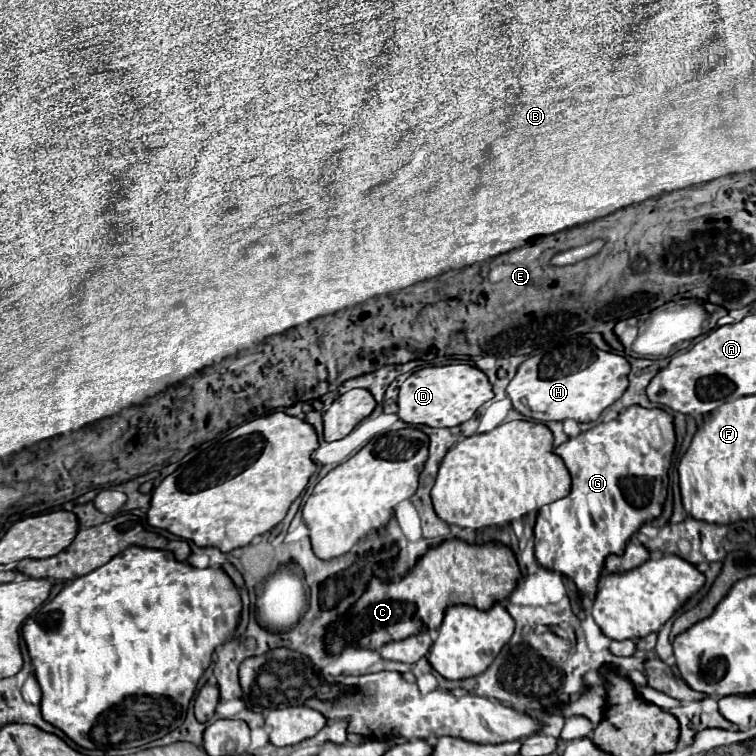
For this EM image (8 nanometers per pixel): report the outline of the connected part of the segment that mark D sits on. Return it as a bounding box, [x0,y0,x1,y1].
[398,363,494,427]

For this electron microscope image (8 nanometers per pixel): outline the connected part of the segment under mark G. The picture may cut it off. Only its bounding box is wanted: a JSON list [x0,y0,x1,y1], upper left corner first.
[534,405,674,599]

